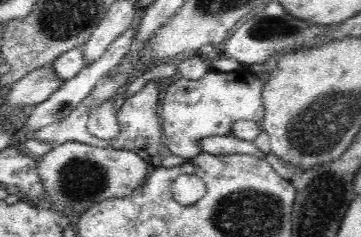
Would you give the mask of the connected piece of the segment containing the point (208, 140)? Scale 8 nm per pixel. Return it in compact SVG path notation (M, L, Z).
M232 134L213 135L200 140L200 150L203 153L212 155L234 155L248 154L261 159L265 159L267 154L263 153L255 145L253 141L239 140Z

